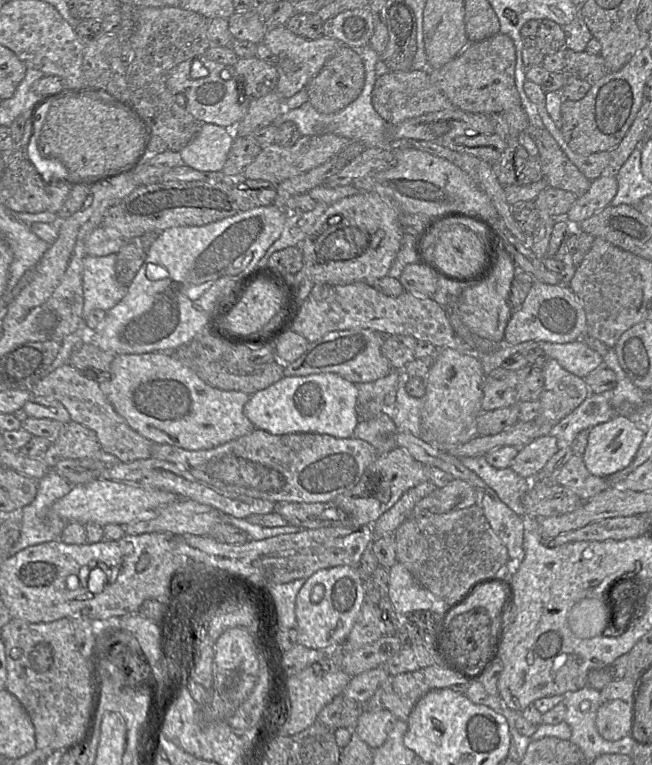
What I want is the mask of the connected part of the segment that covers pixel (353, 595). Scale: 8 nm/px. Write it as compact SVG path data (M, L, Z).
M357 567L320 569L308 577L295 599L297 643L322 651L338 650L347 639L366 599Z

